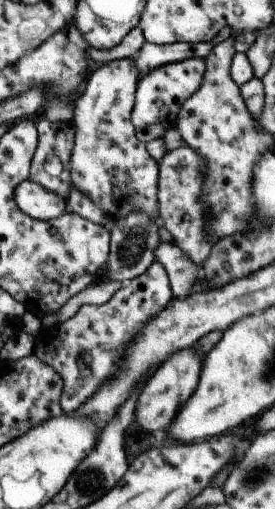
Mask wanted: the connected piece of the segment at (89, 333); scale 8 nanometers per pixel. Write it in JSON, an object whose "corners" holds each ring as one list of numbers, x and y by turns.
{"corners":[[152,263,146,272,116,290,110,299,102,305,81,305,71,318,63,322,55,322,45,330,37,332,33,337,32,354,39,361,50,366,61,377,62,391,60,394,60,409,63,414,72,413,99,385,108,381,118,369,118,362,124,349,124,344,140,331,140,328,150,318,153,318,173,298,168,277,159,263]]}

